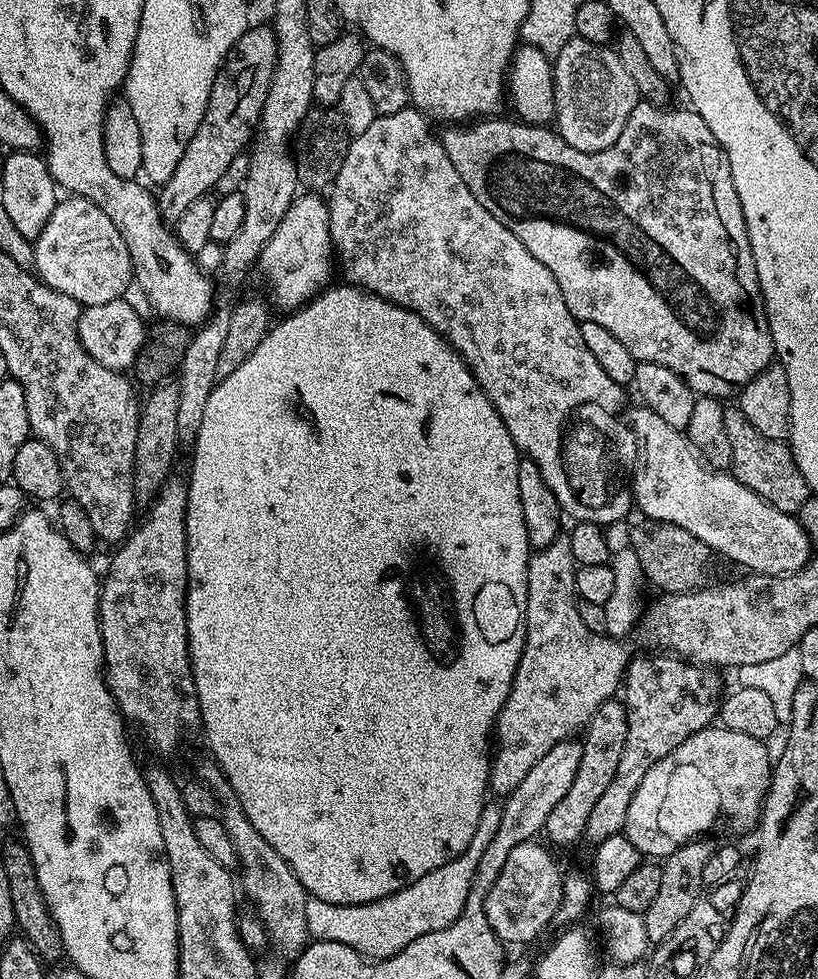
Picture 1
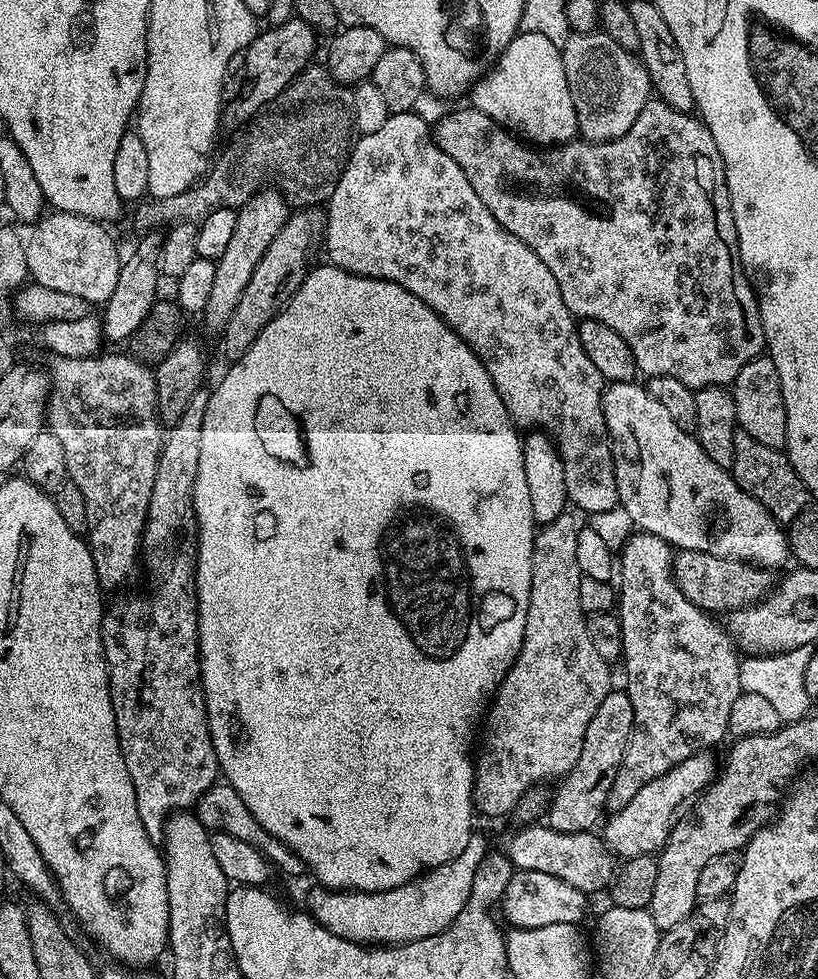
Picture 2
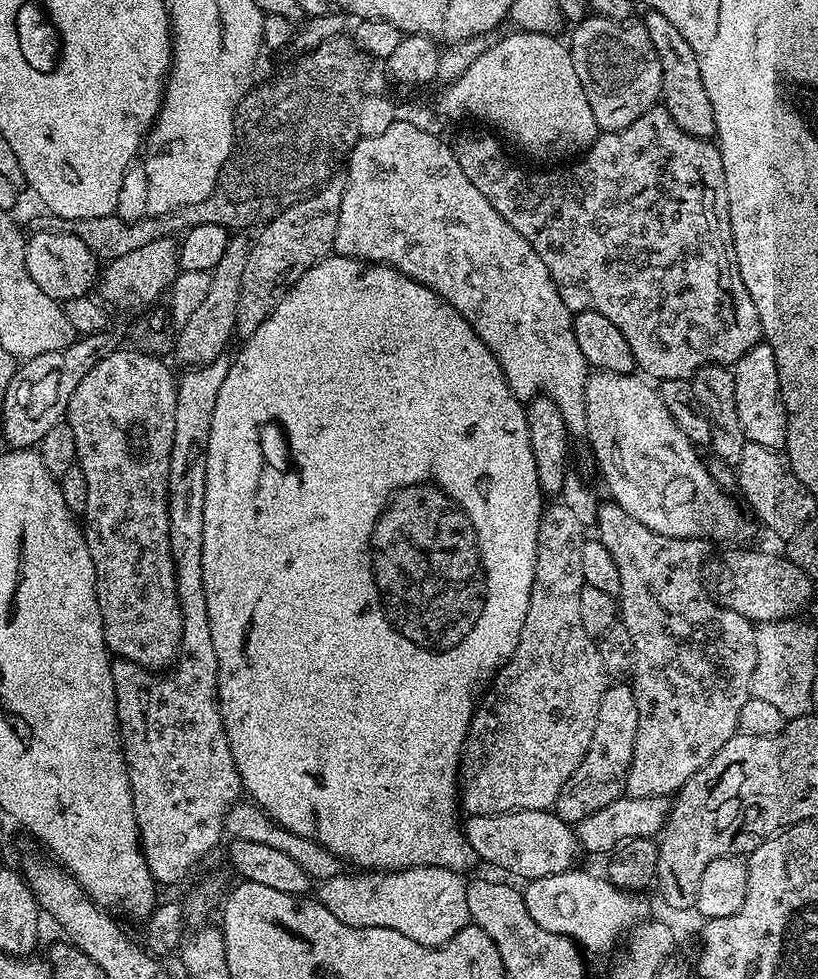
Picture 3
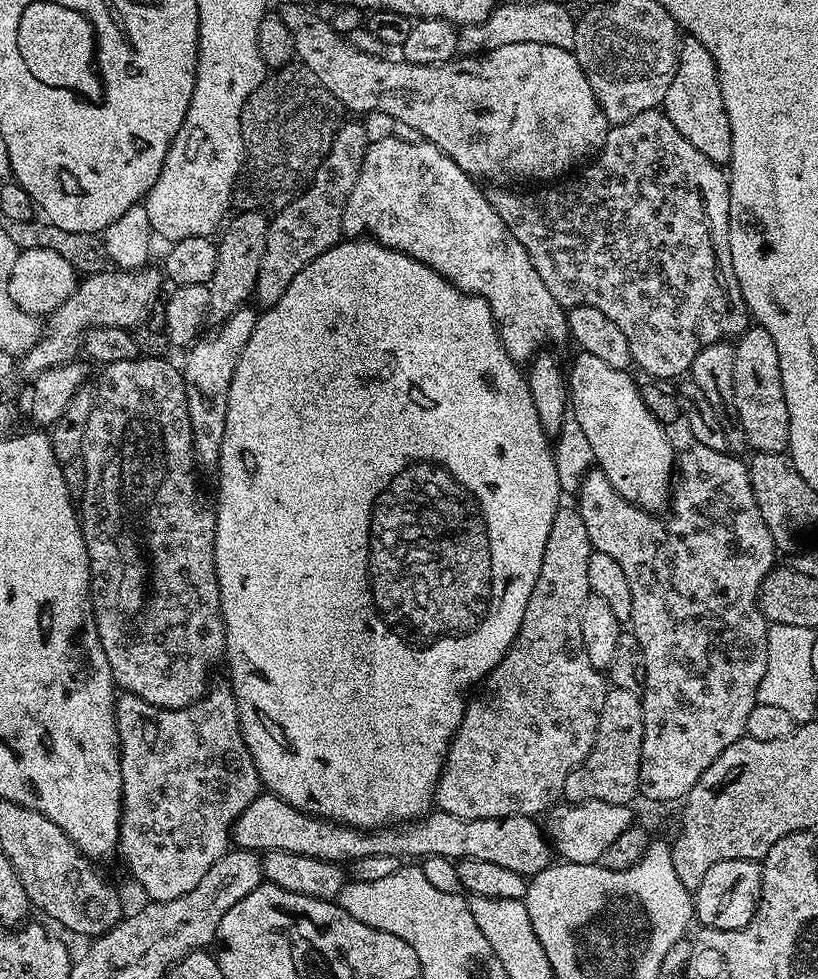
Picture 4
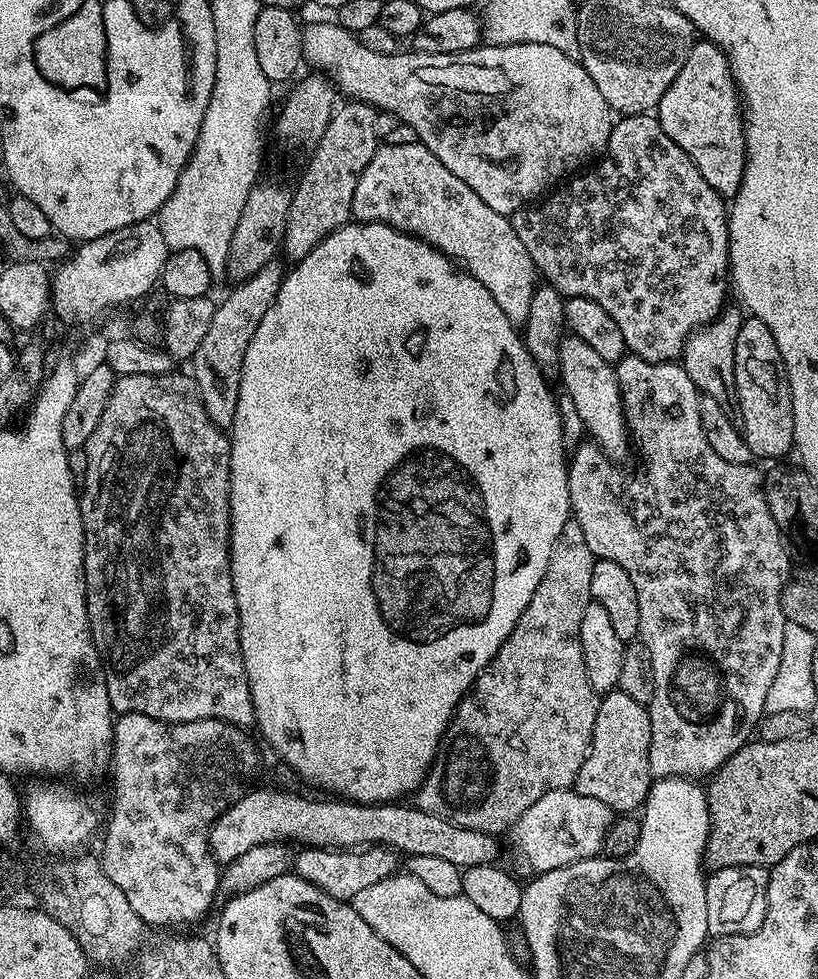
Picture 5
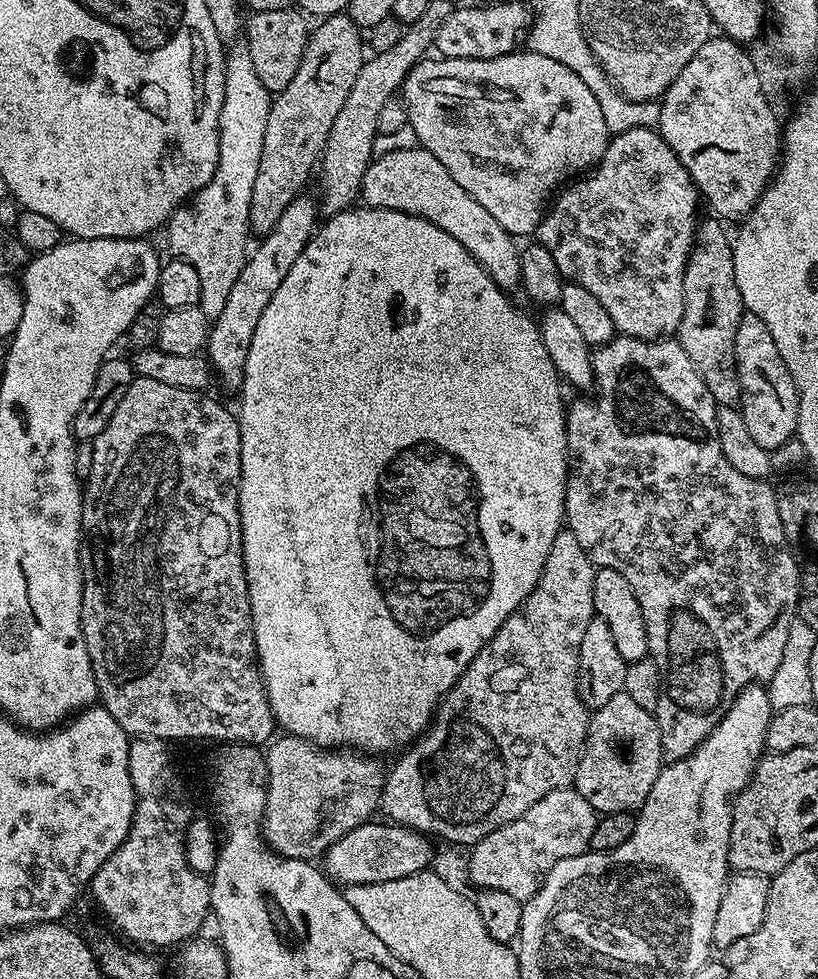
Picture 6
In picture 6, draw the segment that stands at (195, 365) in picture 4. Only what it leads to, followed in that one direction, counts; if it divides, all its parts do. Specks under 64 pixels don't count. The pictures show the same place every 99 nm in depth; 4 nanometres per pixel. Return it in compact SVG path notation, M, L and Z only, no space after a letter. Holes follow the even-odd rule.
M301 194L286 206L282 218L268 231L267 236L259 241L256 249L253 247L247 253L242 274L234 281L230 295L226 298L226 306L222 306L222 314L218 314L211 321L208 329L206 355L208 363L212 365L215 379L220 380L224 388L229 388L232 394L239 393L244 384L246 370L246 354L250 354L250 338L254 338L254 330L258 326L258 318L266 306L270 306L270 298L274 298L274 290L282 286L282 278L290 274L290 266L298 262L298 254L312 240L312 233L318 227L318 204L308 194Z

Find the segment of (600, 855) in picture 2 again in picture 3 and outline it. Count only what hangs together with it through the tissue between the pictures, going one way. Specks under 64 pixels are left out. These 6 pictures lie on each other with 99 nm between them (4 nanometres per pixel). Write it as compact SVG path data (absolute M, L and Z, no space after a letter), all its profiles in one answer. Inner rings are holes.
M518 810L506 814L468 816L462 827L477 861L485 860L512 876L521 876L524 882L573 871L577 867L576 859L582 856L580 840L573 825L558 818L552 810Z

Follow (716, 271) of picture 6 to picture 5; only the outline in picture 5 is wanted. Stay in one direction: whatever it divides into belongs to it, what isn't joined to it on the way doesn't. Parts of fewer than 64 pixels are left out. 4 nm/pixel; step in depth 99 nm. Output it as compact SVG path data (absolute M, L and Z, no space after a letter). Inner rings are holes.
M725 307L720 315L714 317L708 324L703 324L689 336L684 344L682 363L686 374L690 374L690 382L694 382L698 391L710 398L715 398L718 406L726 410L726 418L730 418L730 422L739 425L740 407L734 382L734 346L738 342L738 330L745 317L741 309L736 308Z

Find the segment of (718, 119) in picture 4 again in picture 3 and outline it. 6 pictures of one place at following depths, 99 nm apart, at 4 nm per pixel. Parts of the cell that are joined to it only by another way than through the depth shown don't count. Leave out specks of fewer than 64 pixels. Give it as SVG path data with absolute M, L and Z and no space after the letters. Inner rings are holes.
M654 10L643 13L642 22L646 26L646 34L650 34L650 42L658 54L658 62L662 64L662 90L660 100L662 106L691 136L705 138L715 137L714 106L710 106L710 98L706 95L706 86L702 86L702 72L698 70L698 58L694 58L694 50L690 50L690 42L678 34L674 27L663 16Z

